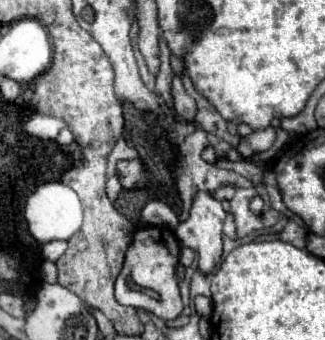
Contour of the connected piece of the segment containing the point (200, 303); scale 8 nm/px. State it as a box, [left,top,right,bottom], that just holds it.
[194,297,212,317]

